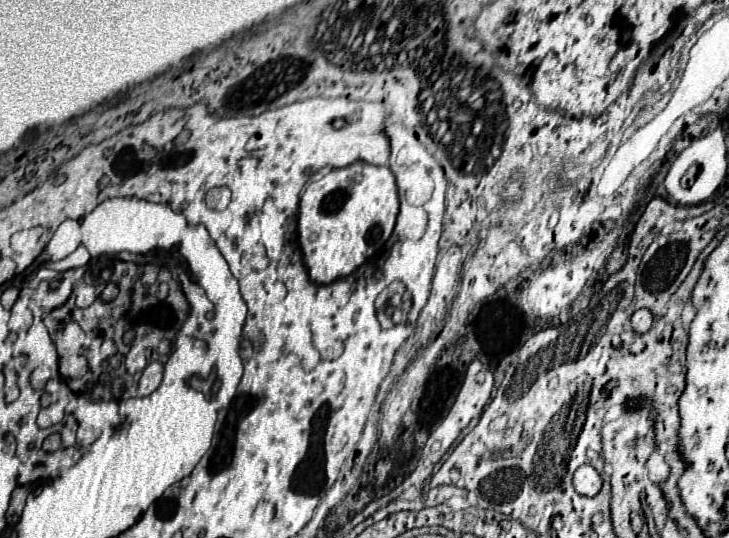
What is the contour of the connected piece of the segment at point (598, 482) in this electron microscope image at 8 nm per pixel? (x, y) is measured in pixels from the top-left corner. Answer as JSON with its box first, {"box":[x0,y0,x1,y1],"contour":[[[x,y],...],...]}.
{"box":[574,465,602,497],"contour":[[[580,465],[574,471],[574,489],[580,495],[594,497],[600,491],[600,487],[602,487],[602,477],[592,465]]]}

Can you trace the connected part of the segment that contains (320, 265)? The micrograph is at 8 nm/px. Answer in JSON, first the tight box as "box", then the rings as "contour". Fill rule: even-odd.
{"box":[298,161,399,283],"contour":[[[356,161],[308,183],[300,195],[298,237],[310,279],[332,283],[366,263],[388,241],[399,206],[396,181],[388,167]]]}

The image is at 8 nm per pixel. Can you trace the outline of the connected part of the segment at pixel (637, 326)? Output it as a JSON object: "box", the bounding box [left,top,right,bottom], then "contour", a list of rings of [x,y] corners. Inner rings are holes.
{"box":[630,309,654,335],"contour":[[[638,309],[630,317],[630,327],[632,327],[634,333],[642,335],[642,333],[646,333],[652,327],[652,321],[654,321],[654,317],[652,317],[652,313],[648,309]]]}

